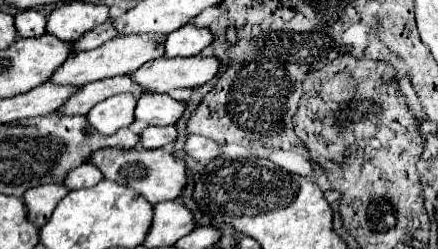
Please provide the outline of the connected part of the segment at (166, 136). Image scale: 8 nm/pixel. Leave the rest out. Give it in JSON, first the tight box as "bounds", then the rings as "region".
{"bounds":[140,125,178,149],"region":[[[174,125],[146,127],[144,133],[140,135],[140,143],[144,145],[144,149],[158,149],[158,147],[166,147],[166,145],[174,143],[176,137],[178,137],[178,131]]]}

